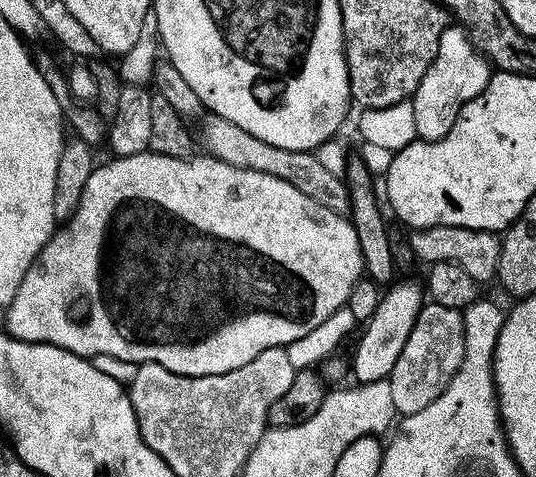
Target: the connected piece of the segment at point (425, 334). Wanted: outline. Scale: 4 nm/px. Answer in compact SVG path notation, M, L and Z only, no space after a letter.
M431 300L425 301L398 356L398 364L394 364L392 373L386 379L390 384L396 414L420 414L431 408L442 396L442 392L446 392L450 380L454 380L454 372L458 372L465 352L463 313Z

